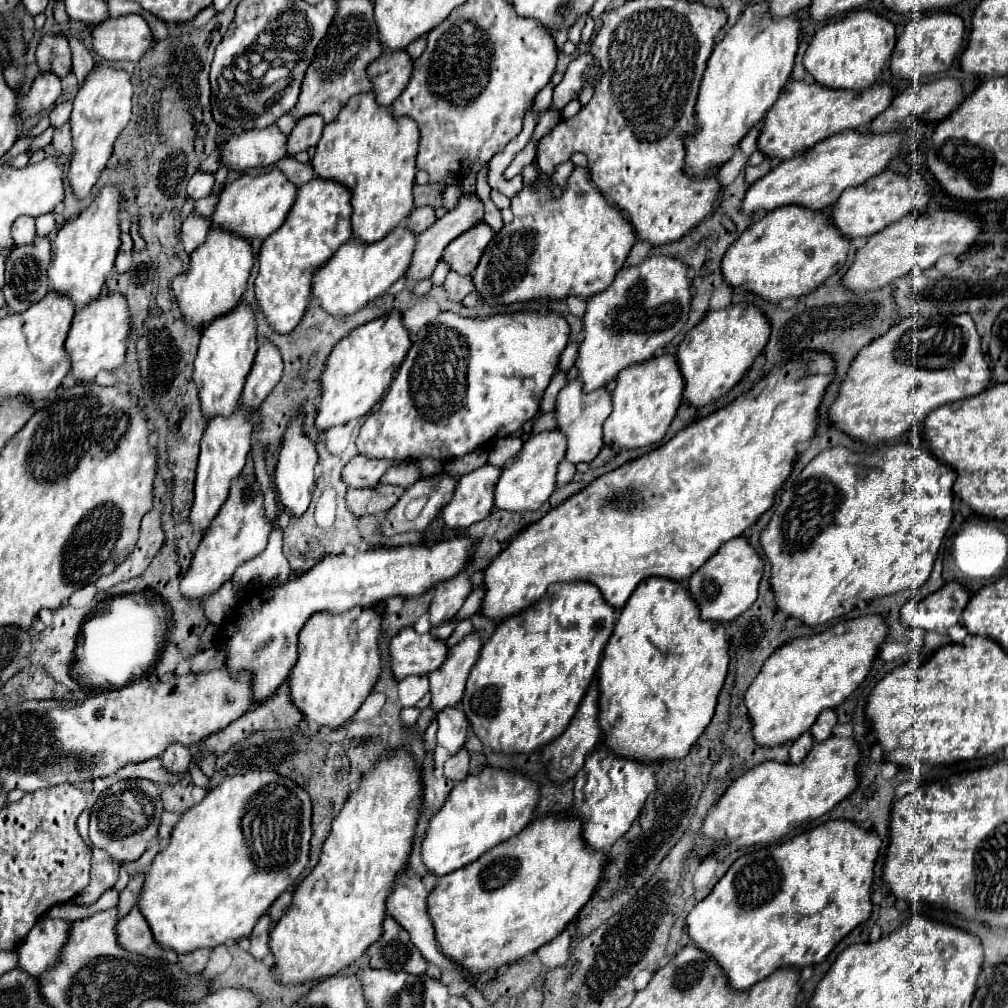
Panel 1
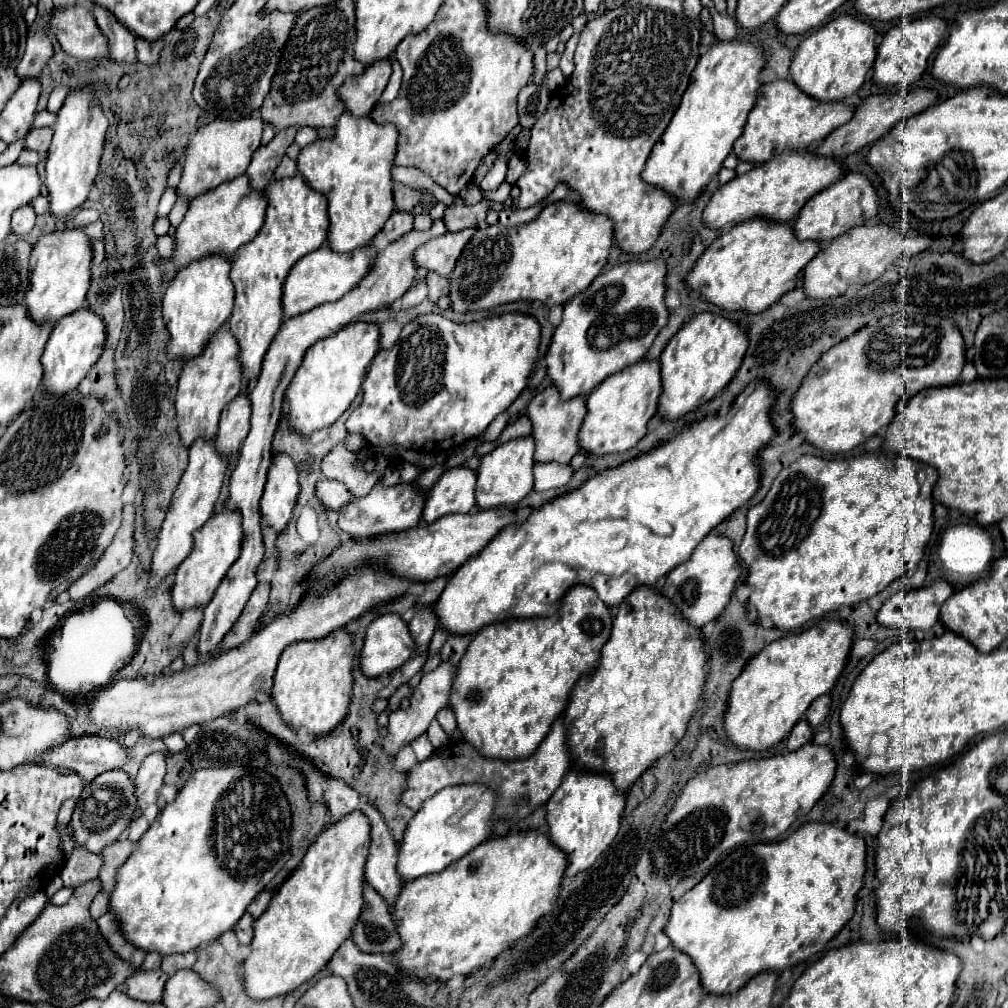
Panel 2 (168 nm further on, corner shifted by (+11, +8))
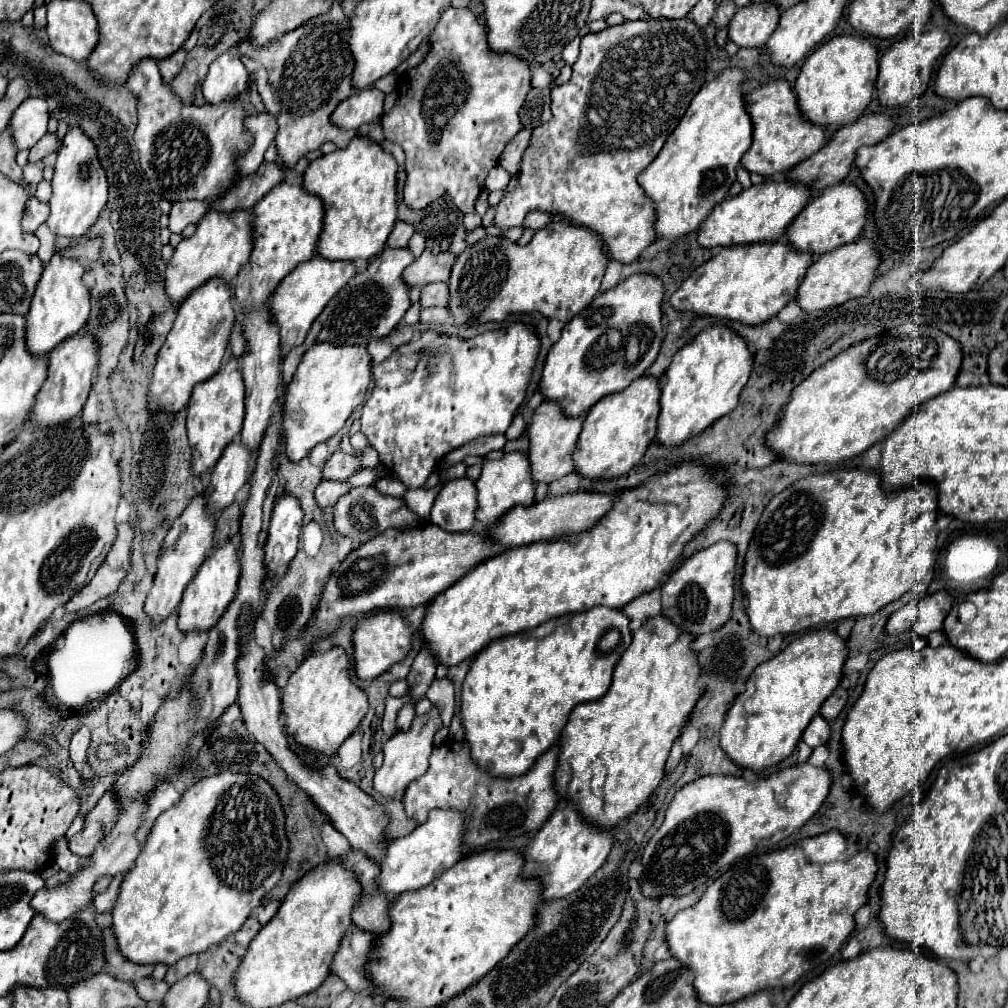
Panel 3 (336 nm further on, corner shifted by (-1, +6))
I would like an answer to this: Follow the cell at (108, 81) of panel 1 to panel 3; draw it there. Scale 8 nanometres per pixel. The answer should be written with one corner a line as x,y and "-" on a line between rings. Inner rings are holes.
74,125
68,129
62,149
58,151
58,161
56,161
54,179
52,179
50,217
46,225
56,235
82,237
84,233
88,233
90,225
98,219
106,201
108,201
108,181
100,165
96,145
80,127

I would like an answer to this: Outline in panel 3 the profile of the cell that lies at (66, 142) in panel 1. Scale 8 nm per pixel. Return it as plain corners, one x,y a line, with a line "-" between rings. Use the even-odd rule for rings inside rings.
46,133
32,149
30,149
30,157
28,161
38,161
38,159
44,159
46,155
54,153
60,149
60,139
56,133

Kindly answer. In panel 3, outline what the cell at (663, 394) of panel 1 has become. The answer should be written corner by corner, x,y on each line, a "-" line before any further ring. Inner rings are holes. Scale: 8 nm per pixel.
642,375
636,383
632,383
632,387
600,399
600,403
596,403
584,419
584,429
574,451
576,471
586,479
610,479
628,473
654,441
658,413
660,379
654,375

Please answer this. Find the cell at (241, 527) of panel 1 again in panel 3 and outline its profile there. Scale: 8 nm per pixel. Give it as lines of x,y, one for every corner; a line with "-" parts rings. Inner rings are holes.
226,541
226,545
218,545
214,547
212,555
200,565
198,573
194,575
194,579
188,583
184,597
180,601
178,607
178,627
186,633
186,631
208,631
210,627
214,627
220,619
220,615
226,611
226,607
230,605
230,601
236,595
236,587
238,587
238,579
240,579
240,547
234,541

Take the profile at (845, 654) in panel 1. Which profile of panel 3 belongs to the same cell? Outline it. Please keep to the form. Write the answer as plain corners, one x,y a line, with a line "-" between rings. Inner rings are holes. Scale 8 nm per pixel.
818,629
804,633
776,657
760,663
748,677
746,691
730,707
720,731
720,745
728,757
754,771
786,759
796,749
810,719
838,687
846,659
846,641
836,631

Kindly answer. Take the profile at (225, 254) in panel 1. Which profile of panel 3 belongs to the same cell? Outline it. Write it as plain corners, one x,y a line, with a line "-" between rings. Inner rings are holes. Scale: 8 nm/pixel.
210,279
196,287
178,307
178,317
172,331
166,337
164,347
158,353
154,375
150,381
150,409
164,407
166,411
180,411
186,407
192,387
212,377
226,355
232,327
236,323
236,311
232,309
232,287
224,279

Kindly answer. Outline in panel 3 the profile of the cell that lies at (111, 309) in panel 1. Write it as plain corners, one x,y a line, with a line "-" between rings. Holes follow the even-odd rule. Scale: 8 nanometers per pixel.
86,329
64,339
56,351
48,353
48,379
42,385
42,389
36,395
36,405
32,409
32,421
44,427
54,427
58,423
64,423
76,415
80,415
90,387
94,383
98,369
98,343
92,333

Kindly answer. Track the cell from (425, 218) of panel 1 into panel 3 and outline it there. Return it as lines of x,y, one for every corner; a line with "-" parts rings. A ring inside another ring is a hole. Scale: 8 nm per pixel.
398,221
390,233
388,245
390,247
408,247
408,241
412,239
412,235
414,235
414,227
404,221

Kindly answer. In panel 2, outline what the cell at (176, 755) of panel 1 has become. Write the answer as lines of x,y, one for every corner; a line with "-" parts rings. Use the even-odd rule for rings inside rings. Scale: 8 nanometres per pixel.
152,753
150,757
144,759
138,775
134,777
134,785
136,785
136,799
138,799
138,811
132,819
138,819
140,813
156,803
156,793
162,785
166,773
166,757
162,753

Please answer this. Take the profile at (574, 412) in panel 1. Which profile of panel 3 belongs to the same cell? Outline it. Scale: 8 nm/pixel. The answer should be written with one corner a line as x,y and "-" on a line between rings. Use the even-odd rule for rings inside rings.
544,401
534,413
532,419
528,421
528,439
530,439
530,449
528,449
528,459
532,463
532,477
544,483
552,483
568,473
574,471
574,461
572,453
578,443
578,435
582,431
582,417
568,417
558,401

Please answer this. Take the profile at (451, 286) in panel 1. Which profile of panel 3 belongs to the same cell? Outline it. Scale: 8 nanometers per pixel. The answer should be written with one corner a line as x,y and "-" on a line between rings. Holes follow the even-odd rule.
430,283
422,289
422,307
440,305
444,307
448,303
448,283

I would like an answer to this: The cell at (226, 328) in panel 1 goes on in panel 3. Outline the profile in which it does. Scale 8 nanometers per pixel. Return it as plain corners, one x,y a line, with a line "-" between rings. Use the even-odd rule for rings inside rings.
230,357
216,375
194,387
188,403
186,429
192,447
192,469
196,475
202,475
204,471
216,465
224,447
240,435
242,421
244,421
244,381
240,371
240,359

